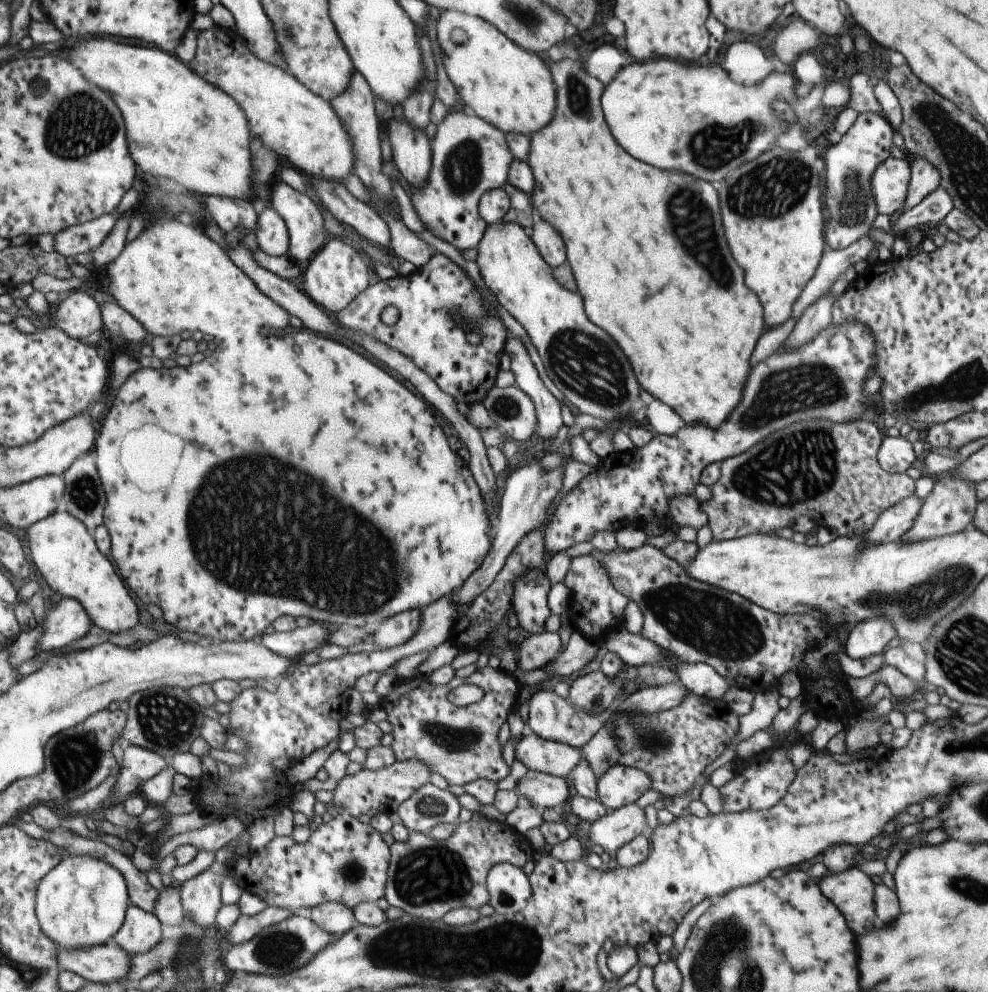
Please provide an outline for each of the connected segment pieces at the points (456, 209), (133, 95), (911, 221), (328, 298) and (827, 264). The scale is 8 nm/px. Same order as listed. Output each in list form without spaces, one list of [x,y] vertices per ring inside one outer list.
[[[447,111],[443,120],[435,125],[435,133],[428,141],[431,170],[427,180],[419,188],[404,184],[423,230],[452,245],[455,250],[476,248],[487,226],[477,216],[478,200],[481,194],[503,188],[507,183],[509,164],[514,156],[509,154],[503,134],[470,111]]]
[[[111,37],[105,38],[79,38],[72,41],[64,41],[62,44],[67,49],[67,60],[71,64],[75,63],[75,66],[83,72],[83,76],[87,80],[91,80],[93,84],[97,84],[101,90],[105,90],[107,86],[107,92],[109,96],[113,98],[115,106],[119,106],[119,112],[123,112],[123,120],[125,120],[125,132],[127,132],[127,146],[129,146],[129,154],[131,158],[135,158],[133,162],[137,164],[139,170],[143,170],[145,174],[151,174],[151,176],[161,176],[161,178],[169,178],[177,184],[181,184],[181,189],[193,190],[203,195],[215,195],[223,196],[227,198],[239,198],[239,200],[250,201],[253,198],[252,193],[253,182],[251,182],[251,176],[253,176],[253,166],[251,166],[251,152],[249,152],[249,128],[247,128],[247,120],[245,120],[245,114],[243,110],[237,106],[237,102],[233,98],[229,98],[227,94],[223,94],[219,88],[211,86],[209,82],[205,82],[203,78],[199,78],[198,74],[193,74],[185,64],[181,64],[176,56],[171,54],[165,54],[157,48],[143,48],[143,46],[131,46],[131,44],[121,44],[121,40],[113,39]]]
[[[937,187],[924,196],[913,208],[899,213],[895,222],[891,223],[891,230],[897,235],[904,235],[922,224],[939,224],[953,207],[951,196],[945,190]]]
[[[339,238],[332,239],[322,245],[321,248],[313,254],[312,260],[307,262],[303,267],[302,291],[311,299],[311,302],[314,302],[317,306],[321,306],[321,308],[327,312],[337,313],[372,282],[373,278],[370,269],[367,258],[361,256],[360,251],[357,251],[355,247],[352,248],[344,244]]]
[[[863,235],[857,242],[853,242],[847,248],[833,250],[824,245],[819,264],[815,268],[815,274],[811,278],[795,304],[791,306],[791,316],[789,319],[797,319],[805,308],[815,304],[817,300],[827,293],[827,290],[835,280],[843,277],[843,272],[855,264],[857,261],[865,261],[869,256],[870,248],[873,248],[873,240],[869,240],[869,236]]]

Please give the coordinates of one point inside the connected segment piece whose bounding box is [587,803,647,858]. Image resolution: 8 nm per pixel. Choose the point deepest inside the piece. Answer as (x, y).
(615, 828)

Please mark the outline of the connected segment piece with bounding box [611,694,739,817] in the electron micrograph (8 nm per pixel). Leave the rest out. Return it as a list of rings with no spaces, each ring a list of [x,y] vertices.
[[[687,694],[675,708],[651,714],[637,714],[637,712],[619,712],[611,716],[613,722],[613,740],[619,750],[617,765],[637,768],[649,776],[651,790],[663,796],[663,806],[673,816],[679,816],[681,810],[687,808],[691,800],[697,800],[701,788],[709,782],[705,774],[705,766],[709,766],[723,750],[738,730],[737,713],[731,713],[725,706],[705,703],[705,698],[690,697]]]

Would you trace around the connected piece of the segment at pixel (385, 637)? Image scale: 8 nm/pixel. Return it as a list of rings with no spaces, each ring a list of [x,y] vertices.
[[[421,609],[400,612],[395,616],[385,619],[381,626],[371,631],[369,642],[379,648],[395,648],[405,644],[419,628]]]

